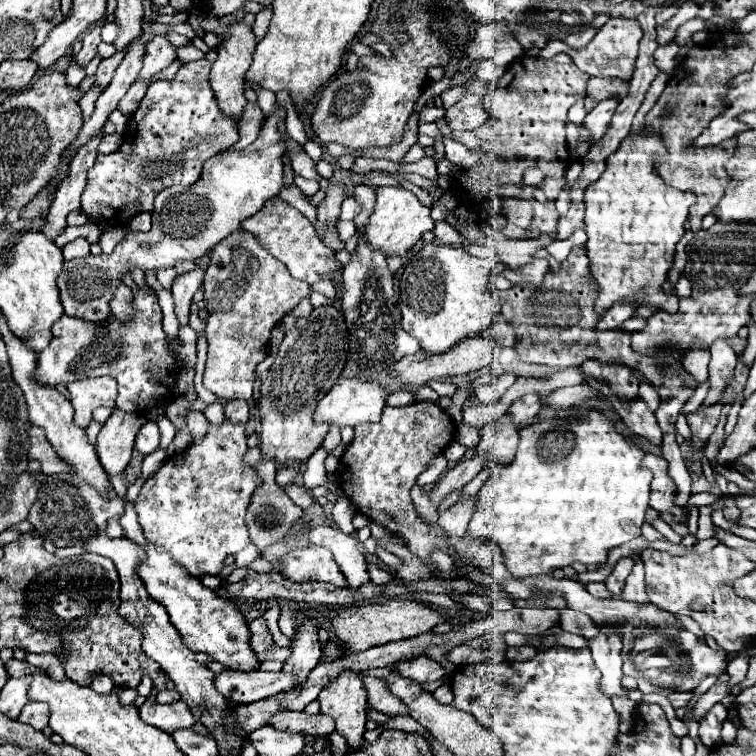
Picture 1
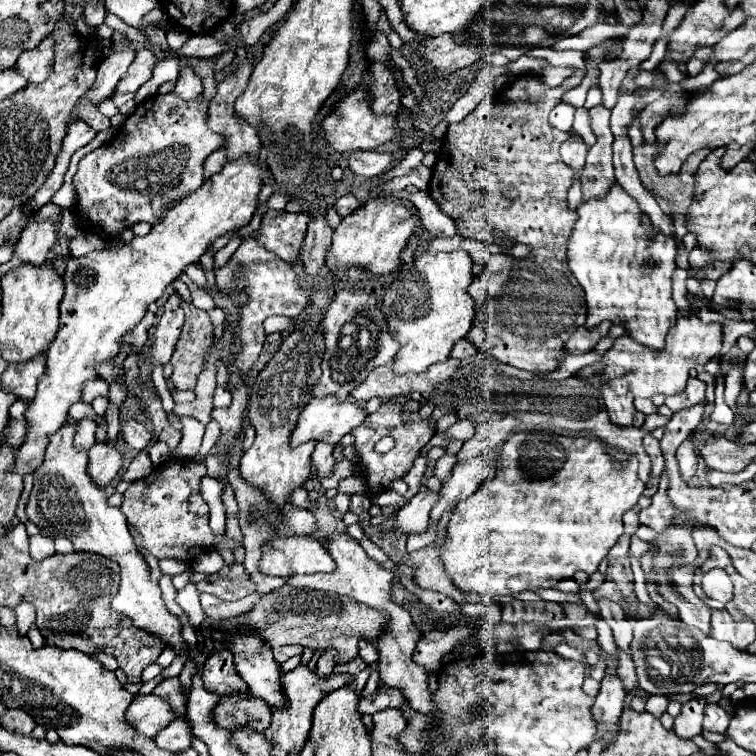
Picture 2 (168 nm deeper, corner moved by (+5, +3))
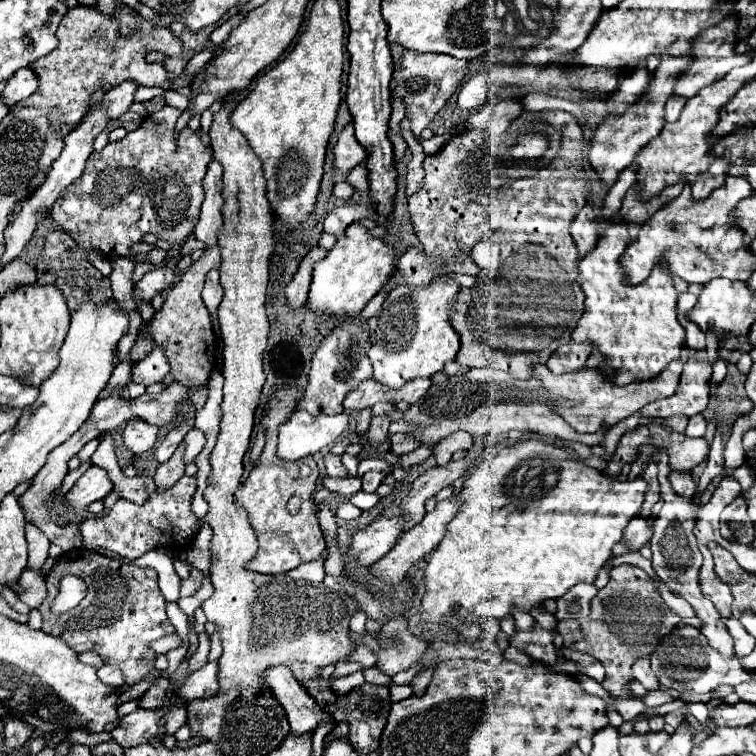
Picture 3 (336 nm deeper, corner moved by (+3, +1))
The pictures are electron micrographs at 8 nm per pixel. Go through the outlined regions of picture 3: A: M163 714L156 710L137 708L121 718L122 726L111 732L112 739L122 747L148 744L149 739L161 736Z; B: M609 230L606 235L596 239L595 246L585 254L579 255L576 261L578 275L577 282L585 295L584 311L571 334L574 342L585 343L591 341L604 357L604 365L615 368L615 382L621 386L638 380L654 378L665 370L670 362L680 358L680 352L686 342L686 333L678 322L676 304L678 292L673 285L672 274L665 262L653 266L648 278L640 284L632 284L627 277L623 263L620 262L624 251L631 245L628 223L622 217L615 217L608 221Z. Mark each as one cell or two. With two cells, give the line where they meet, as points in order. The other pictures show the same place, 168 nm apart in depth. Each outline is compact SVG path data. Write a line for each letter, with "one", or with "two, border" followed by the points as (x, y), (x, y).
A: one
B: one

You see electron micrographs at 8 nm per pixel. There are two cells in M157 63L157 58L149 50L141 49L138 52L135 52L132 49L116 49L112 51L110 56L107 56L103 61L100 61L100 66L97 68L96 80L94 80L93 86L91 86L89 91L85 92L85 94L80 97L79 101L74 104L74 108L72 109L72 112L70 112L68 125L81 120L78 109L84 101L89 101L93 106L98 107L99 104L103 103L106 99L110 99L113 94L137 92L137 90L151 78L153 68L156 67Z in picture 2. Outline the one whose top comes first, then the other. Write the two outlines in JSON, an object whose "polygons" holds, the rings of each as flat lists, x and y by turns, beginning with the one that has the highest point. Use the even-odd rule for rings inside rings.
{"polygons":[[[116,49,111,52,110,56,100,61,100,66,98,66,96,72,96,80,94,80,89,91,85,92,79,101,74,104,74,108,70,112,68,125,81,120,78,109,82,102,89,101,93,106,98,107,99,104,113,96,117,83,127,73,129,66,135,59,135,55,136,52,132,49]],[[141,49,136,52,127,73,117,83,114,94,137,92,151,78,157,63,157,58,149,50]]]}

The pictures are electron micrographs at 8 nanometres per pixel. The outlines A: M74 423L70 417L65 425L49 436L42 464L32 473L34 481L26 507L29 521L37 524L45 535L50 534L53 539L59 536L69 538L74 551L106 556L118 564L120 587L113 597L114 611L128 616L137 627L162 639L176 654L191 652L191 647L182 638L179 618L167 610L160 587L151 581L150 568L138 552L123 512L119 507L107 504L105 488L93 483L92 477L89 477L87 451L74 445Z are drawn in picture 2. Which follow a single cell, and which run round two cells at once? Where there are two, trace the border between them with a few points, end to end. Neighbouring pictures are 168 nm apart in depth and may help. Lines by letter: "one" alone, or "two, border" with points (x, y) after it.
A: one

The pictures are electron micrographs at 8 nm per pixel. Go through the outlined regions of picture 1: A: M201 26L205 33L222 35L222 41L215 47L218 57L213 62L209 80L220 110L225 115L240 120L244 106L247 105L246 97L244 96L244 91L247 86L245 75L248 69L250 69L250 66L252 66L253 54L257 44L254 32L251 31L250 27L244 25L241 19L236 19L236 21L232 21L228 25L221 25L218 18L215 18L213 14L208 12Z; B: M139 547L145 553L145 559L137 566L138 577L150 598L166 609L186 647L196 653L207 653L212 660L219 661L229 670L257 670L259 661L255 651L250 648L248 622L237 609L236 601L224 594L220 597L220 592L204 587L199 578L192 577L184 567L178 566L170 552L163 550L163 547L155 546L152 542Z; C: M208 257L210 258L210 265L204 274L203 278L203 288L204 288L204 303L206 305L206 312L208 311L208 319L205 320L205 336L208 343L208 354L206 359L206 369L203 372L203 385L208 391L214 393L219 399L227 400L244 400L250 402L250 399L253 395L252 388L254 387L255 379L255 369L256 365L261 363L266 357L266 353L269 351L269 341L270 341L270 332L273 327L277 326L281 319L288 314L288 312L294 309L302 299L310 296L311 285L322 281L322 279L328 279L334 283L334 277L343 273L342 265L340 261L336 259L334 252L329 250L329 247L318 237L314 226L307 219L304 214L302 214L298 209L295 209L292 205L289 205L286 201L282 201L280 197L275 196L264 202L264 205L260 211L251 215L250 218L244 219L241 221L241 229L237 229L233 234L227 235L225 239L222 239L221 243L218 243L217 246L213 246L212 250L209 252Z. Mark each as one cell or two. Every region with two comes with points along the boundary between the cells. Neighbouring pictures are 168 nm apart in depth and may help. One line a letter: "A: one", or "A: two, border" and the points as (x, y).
A: one
B: one
C: two, border (241, 229), (248, 231), (296, 279), (305, 281), (310, 286)

